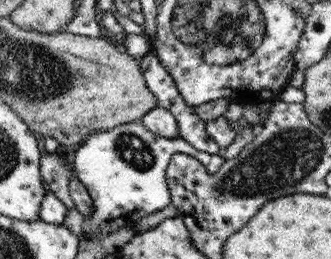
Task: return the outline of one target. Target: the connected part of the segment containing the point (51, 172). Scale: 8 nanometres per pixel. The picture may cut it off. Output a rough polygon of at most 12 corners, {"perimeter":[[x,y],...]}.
{"perimeter":[[44,155],[41,169],[51,193],[70,210],[72,156]]}

